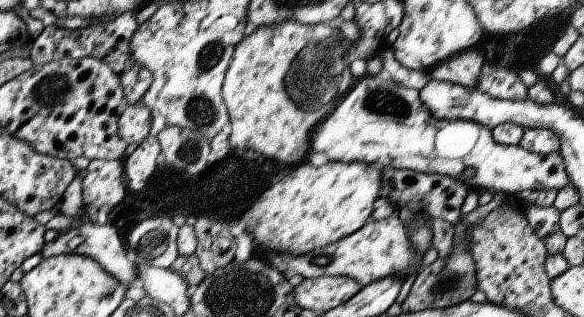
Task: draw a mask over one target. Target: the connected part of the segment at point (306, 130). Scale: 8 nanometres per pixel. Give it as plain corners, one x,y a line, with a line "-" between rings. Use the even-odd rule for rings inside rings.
285,20
275,26
248,30
235,48
222,88
231,125
229,142
235,152
251,148
259,152
263,160
275,158
291,166
306,161
311,150
309,138
313,134
313,126
339,106
355,82
350,71
352,61
348,58
352,42
339,30
339,21
305,26
295,20

